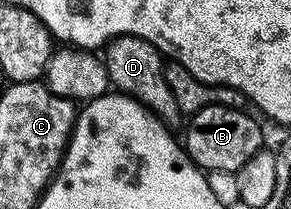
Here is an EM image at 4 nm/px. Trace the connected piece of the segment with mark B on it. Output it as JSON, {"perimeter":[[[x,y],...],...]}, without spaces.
{"perimeter":[[[211,104],[202,110],[191,113],[192,120],[183,129],[182,143],[188,157],[195,162],[196,167],[205,173],[214,170],[237,172],[250,158],[254,158],[264,147],[264,132],[260,124],[252,116],[247,116],[240,108],[227,108]]]}

